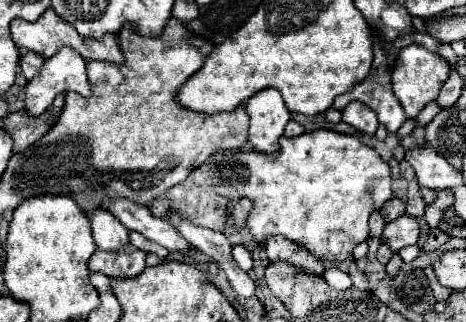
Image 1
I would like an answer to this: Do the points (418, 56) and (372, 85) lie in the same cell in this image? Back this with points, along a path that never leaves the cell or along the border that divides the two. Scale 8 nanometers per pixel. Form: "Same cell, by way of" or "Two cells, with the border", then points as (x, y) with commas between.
Two cells, with the border (408, 119), (402, 104), (397, 100), (392, 91), (391, 72), (396, 57), (401, 48), (407, 47), (412, 43), (420, 44), (429, 52), (438, 54)

